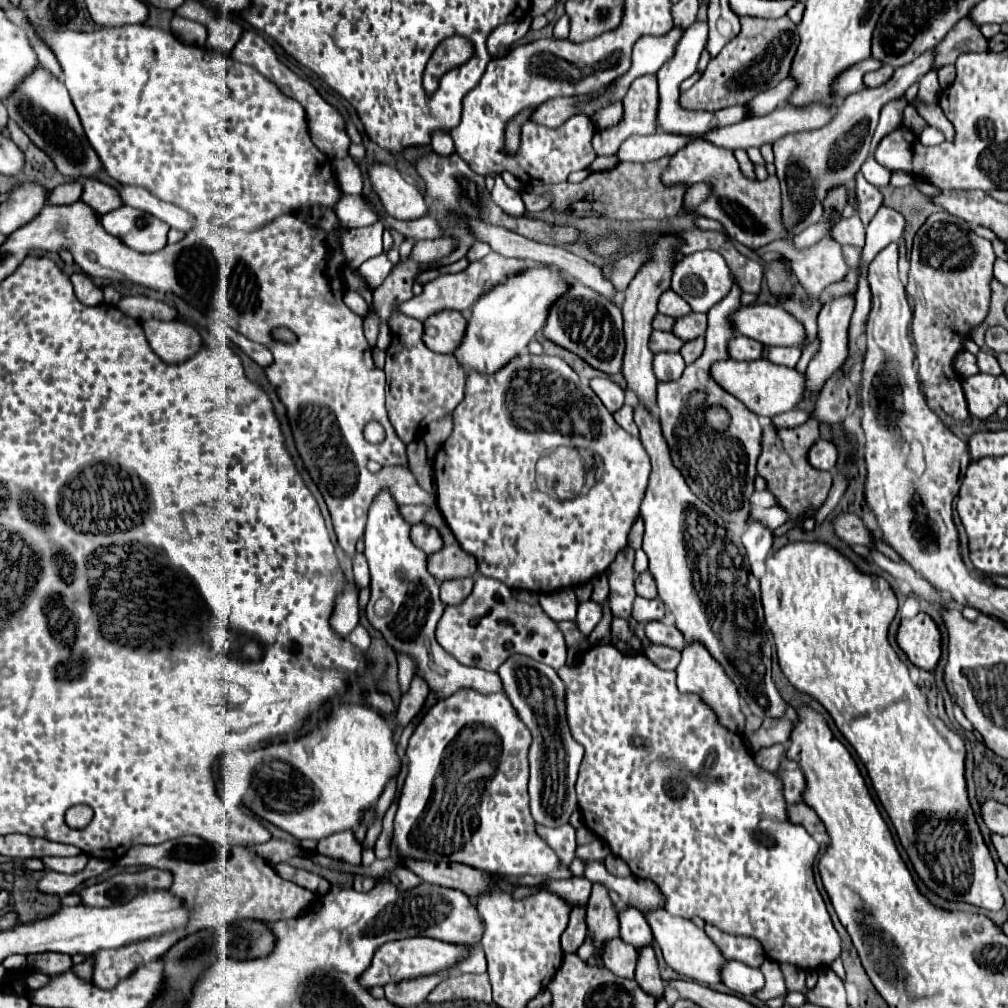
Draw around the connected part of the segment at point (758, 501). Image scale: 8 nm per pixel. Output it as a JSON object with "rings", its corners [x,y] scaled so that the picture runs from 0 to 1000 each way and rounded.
{"rings":[[[757,486],[757,488],[747,488],[747,494],[743,494],[743,496],[745,496],[745,502],[757,502],[757,504],[765,504],[767,500],[771,500],[769,492],[763,490],[761,486]]]}

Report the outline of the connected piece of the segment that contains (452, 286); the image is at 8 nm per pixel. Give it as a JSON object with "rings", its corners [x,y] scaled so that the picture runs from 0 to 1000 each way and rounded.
{"rings":[[[487,250],[485,254],[471,258],[463,264],[463,268],[455,270],[455,272],[438,272],[432,278],[424,280],[420,284],[420,290],[416,294],[410,294],[408,298],[404,298],[402,302],[398,302],[398,310],[404,313],[410,313],[414,317],[422,317],[424,313],[438,310],[441,306],[445,308],[463,308],[467,306],[475,294],[479,294],[481,290],[485,290],[487,286],[491,286],[493,282],[497,282],[499,278],[503,278],[505,274],[513,272],[513,270],[521,270],[523,262],[519,258],[513,256],[501,256],[501,254],[493,254],[491,250]]]}

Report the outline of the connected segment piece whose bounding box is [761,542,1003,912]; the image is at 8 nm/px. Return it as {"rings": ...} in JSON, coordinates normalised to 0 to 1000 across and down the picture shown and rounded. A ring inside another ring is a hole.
{"rings":[[[789,538],[761,554],[761,567],[755,573],[755,597],[777,669],[791,685],[807,690],[824,708],[832,726],[848,742],[916,877],[932,891],[957,895],[983,905],[993,903],[995,889],[987,855],[959,794],[955,770],[957,736],[934,712],[926,712],[918,688],[904,677],[900,661],[880,637],[882,619],[890,609],[890,593],[880,575],[854,569],[838,552],[820,540]]]}

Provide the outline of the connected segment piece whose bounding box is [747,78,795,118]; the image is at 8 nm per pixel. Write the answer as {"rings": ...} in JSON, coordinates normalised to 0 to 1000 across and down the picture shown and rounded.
{"rings":[[[777,79],[775,83],[771,83],[765,89],[755,91],[755,95],[749,95],[743,103],[741,103],[741,117],[743,115],[759,115],[763,111],[767,111],[773,105],[779,105],[779,99],[783,97],[783,93],[787,91],[789,81],[787,79]]]}

